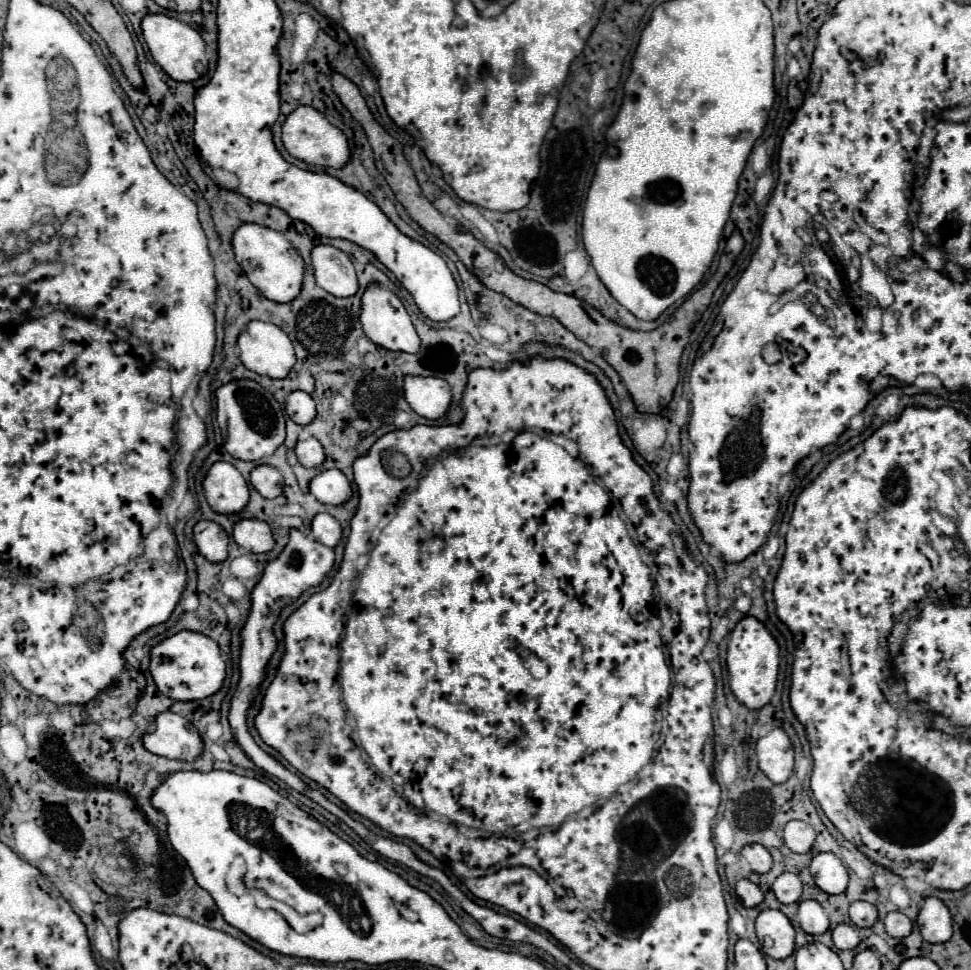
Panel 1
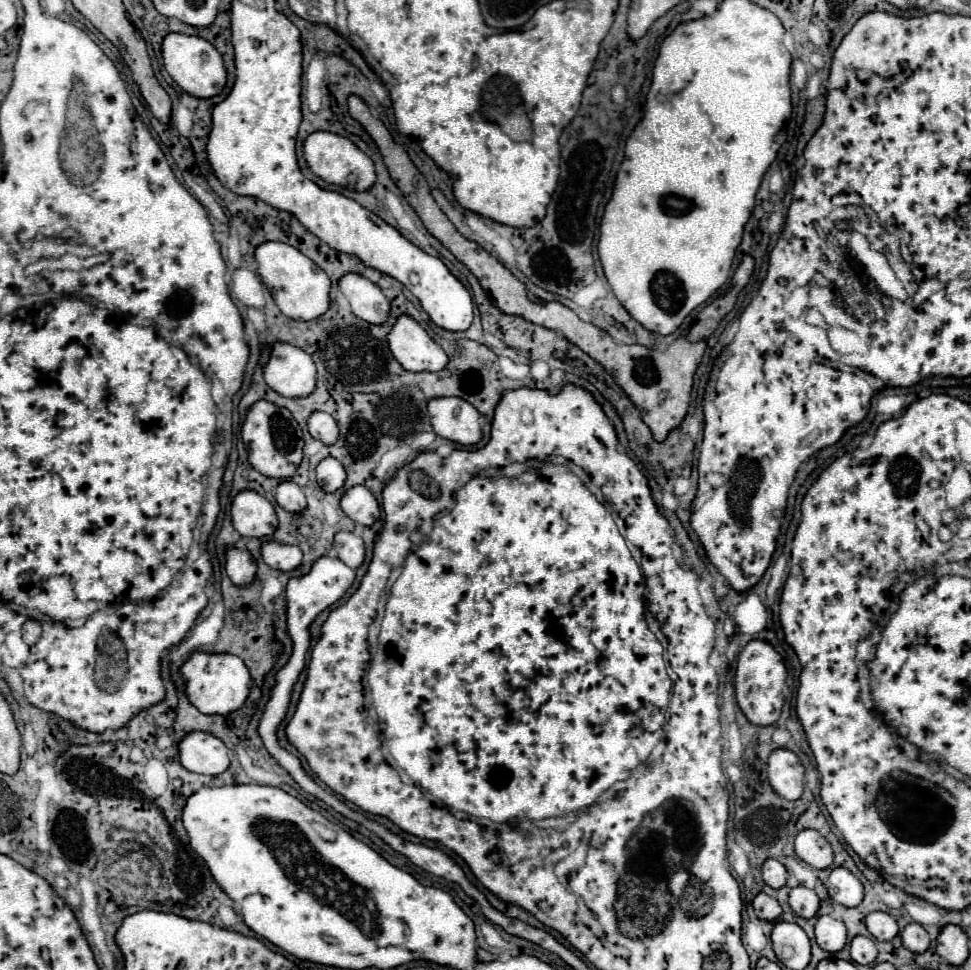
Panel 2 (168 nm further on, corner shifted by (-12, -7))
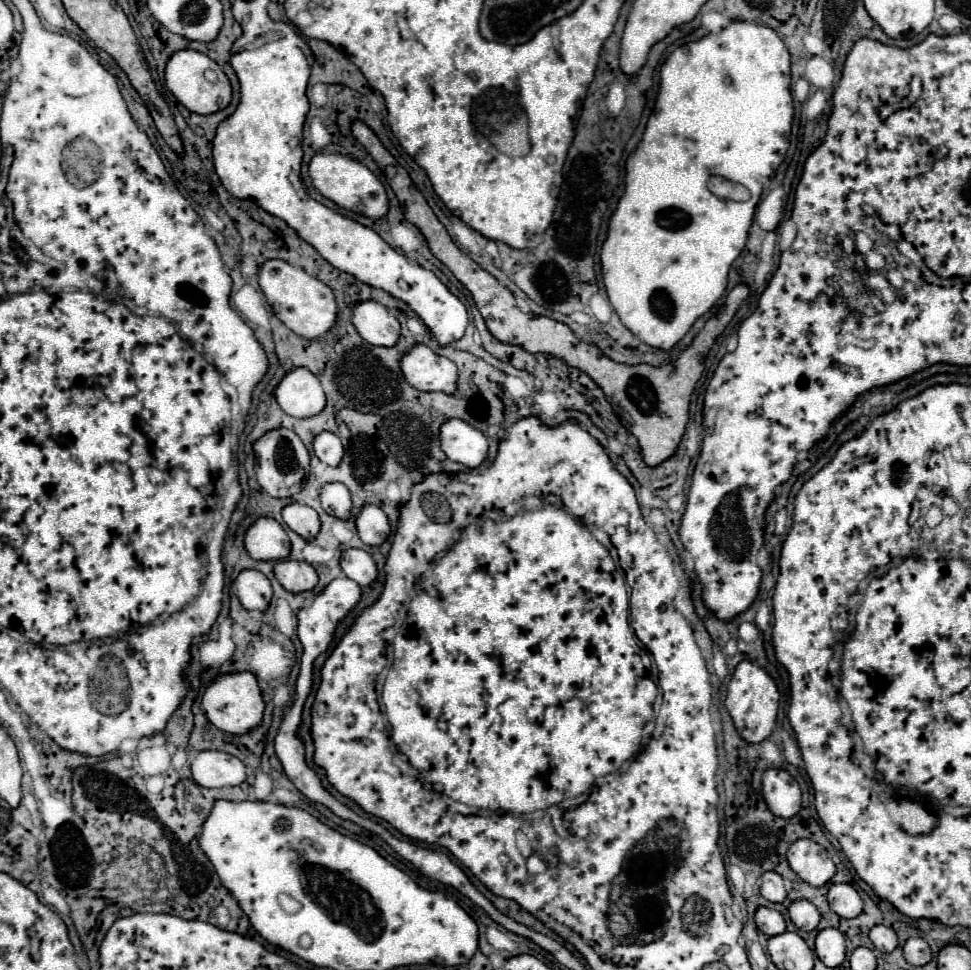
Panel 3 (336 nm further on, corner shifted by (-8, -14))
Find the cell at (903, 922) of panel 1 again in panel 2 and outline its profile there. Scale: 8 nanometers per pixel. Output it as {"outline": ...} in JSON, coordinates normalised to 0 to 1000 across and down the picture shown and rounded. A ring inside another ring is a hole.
{"outline":[[[935,952],[929,958],[927,966],[929,966],[929,974],[933,978],[937,978],[939,982],[952,982],[958,974],[958,966],[956,966],[954,958],[947,952]]]}

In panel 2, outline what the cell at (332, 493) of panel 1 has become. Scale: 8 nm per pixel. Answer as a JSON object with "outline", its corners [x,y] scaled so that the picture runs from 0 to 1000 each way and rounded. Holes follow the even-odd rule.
{"outline":[[[365,500],[352,508],[350,525],[365,539],[371,539],[371,541],[383,541],[391,533],[391,525],[385,510],[373,500]]]}

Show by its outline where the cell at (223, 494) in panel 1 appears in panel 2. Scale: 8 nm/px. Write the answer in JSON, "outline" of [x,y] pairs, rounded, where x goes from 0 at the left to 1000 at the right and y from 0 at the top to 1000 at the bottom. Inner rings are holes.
{"outline":[[[251,504],[239,514],[237,533],[249,554],[278,554],[286,541],[280,519],[260,504]]]}

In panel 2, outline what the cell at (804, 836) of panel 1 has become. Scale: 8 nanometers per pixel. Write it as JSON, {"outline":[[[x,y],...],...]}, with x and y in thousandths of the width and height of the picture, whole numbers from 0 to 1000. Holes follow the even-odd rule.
{"outline":[[[828,855],[818,865],[820,881],[838,896],[851,896],[857,890],[855,869],[838,855]]]}

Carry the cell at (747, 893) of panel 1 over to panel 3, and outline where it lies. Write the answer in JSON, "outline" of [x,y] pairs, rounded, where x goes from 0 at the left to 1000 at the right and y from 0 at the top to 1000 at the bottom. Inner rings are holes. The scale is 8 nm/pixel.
{"outline":[[[781,936],[781,940],[779,940],[779,955],[791,967],[809,961],[809,953],[807,953],[805,942],[799,940],[799,938],[793,938],[793,936]]]}

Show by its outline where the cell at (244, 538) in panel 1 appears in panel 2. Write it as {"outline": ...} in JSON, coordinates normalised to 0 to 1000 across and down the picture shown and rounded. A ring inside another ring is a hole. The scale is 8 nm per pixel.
{"outline":[[[284,558],[270,560],[270,576],[274,582],[286,589],[301,589],[311,578],[311,568],[305,562],[292,562]]]}

